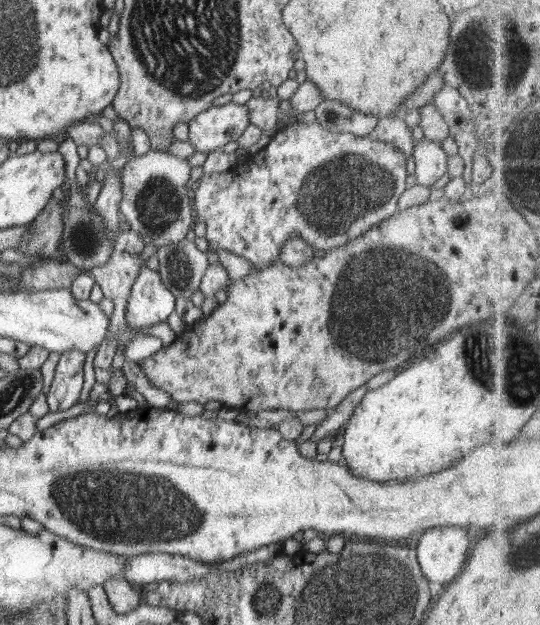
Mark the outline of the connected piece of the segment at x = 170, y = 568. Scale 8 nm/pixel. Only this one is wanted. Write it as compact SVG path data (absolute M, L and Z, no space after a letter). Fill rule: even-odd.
M166 553L131 555L127 556L126 569L122 576L130 584L148 585L164 580L186 584L209 574L210 570L204 563L206 562L190 557Z

